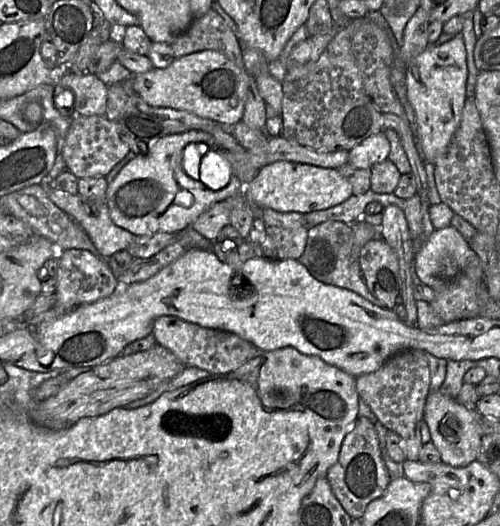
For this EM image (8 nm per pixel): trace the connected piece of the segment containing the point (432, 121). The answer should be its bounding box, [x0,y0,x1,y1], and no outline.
[408,32,467,164]

